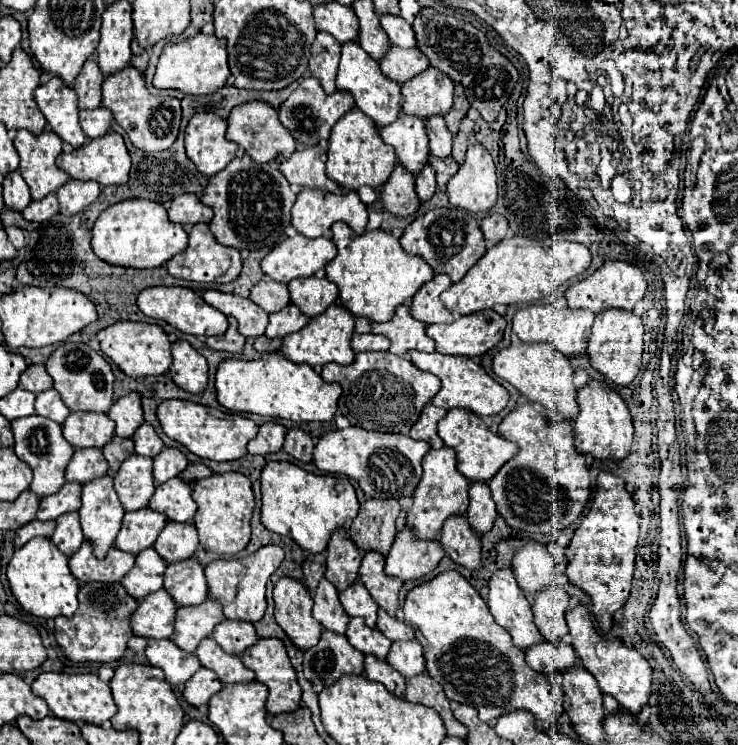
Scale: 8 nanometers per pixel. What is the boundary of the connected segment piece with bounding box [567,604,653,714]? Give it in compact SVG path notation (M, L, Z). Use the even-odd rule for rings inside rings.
M581 604L567 612L567 626L569 626L569 636L571 636L571 646L579 654L583 668L587 668L593 674L593 678L597 680L601 692L613 696L621 704L621 708L625 708L629 714L639 714L651 696L653 670L651 670L649 662L635 648L627 648L617 640L605 642L595 632L589 610Z

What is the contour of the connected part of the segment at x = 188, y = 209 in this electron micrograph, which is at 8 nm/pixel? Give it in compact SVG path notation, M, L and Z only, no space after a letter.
M183 194L175 198L169 206L169 220L183 226L193 226L199 222L211 222L213 210L199 202L195 194Z

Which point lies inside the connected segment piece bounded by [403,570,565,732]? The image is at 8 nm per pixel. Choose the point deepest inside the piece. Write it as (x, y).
(473, 658)

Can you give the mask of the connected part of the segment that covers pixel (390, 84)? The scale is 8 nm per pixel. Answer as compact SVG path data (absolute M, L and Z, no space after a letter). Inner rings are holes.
M347 42L343 44L341 52L341 64L339 64L339 74L337 74L337 90L349 92L357 104L357 108L367 114L377 128L383 128L401 114L401 86L389 78L383 76L379 70L379 64L357 44L357 42Z

